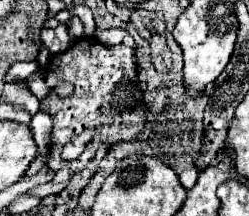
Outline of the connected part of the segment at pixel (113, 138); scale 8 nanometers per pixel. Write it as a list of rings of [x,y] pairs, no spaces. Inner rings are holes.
[[[84,39],[74,43],[64,53],[56,53],[48,63],[48,75],[62,75],[64,81],[74,85],[74,95],[68,99],[60,99],[54,93],[48,93],[42,99],[42,111],[52,115],[52,135],[50,135],[50,153],[46,165],[54,171],[62,167],[70,167],[72,171],[80,171],[98,151],[98,147],[112,149],[116,143],[134,141],[138,133],[146,125],[148,107],[142,97],[140,81],[138,81],[138,63],[134,59],[134,49],[120,43],[114,47],[106,47],[94,39]],[[62,59],[62,63],[60,63]],[[92,129],[94,139],[86,145],[84,153],[76,161],[62,159],[62,147],[70,143],[82,131]]]

